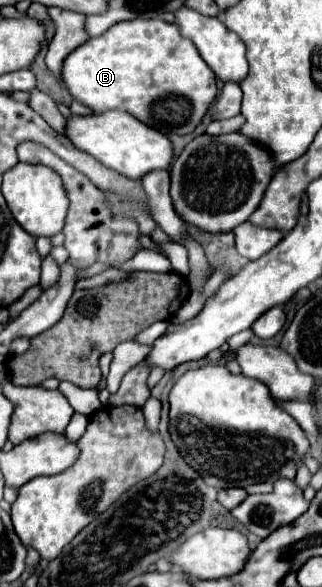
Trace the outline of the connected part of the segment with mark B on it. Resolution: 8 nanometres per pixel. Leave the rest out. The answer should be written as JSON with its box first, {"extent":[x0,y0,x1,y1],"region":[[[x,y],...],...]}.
{"extent":[61,19,215,135],"region":[[[133,19],[121,21],[107,29],[99,37],[91,37],[75,51],[67,55],[63,61],[61,79],[67,85],[67,91],[75,101],[93,109],[93,113],[103,113],[111,109],[127,111],[145,125],[169,135],[169,133],[191,133],[207,113],[211,101],[215,99],[215,73],[211,73],[209,65],[199,57],[199,51],[187,37],[179,33],[175,23],[167,23],[161,19]]]}

